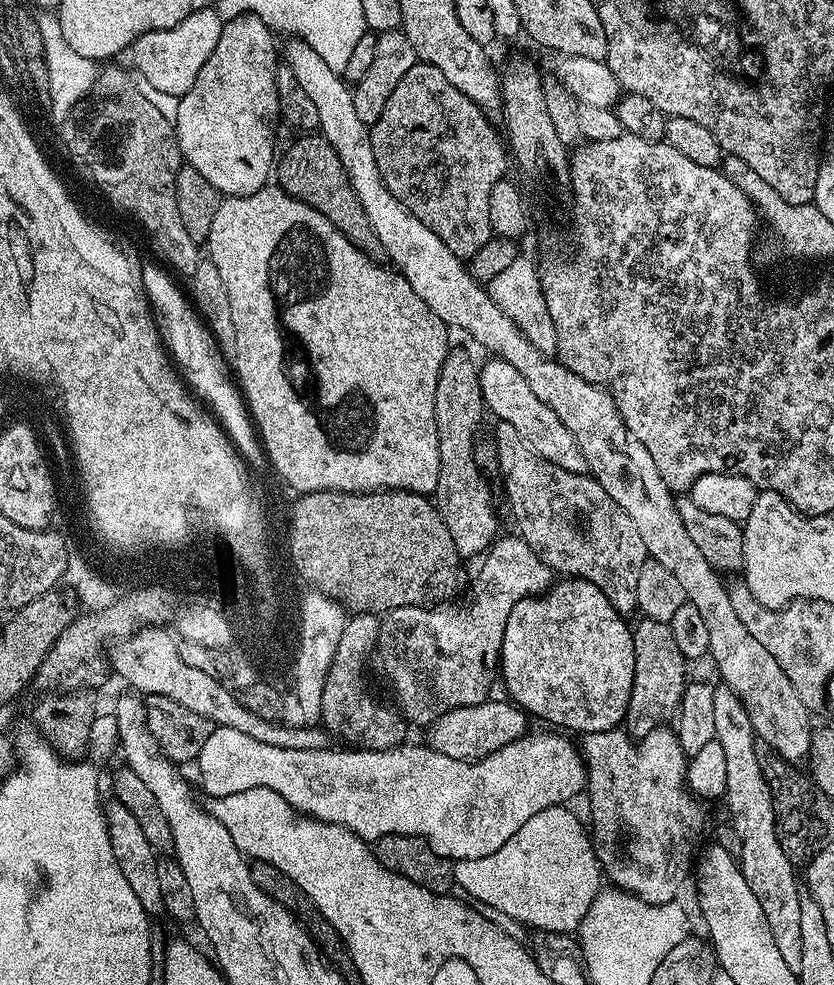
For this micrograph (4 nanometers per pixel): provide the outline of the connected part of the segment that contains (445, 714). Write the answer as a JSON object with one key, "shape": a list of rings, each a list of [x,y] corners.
{"shape":[[[489,698],[474,706],[441,711],[431,721],[432,729],[428,732],[427,743],[436,752],[446,754],[450,758],[473,761],[498,751],[512,740],[521,739],[529,731],[529,717],[515,703],[504,700]]]}

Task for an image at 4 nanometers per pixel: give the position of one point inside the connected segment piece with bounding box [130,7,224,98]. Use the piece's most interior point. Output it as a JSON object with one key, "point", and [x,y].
{"point":[169,59]}

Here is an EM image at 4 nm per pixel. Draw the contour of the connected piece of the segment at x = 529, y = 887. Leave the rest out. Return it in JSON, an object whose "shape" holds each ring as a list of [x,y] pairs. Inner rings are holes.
{"shape":[[[553,803],[546,810],[534,814],[527,822],[518,826],[518,832],[506,842],[508,858],[522,858],[524,870],[524,926],[541,928],[544,934],[572,934],[586,918],[586,910],[602,891],[602,867],[589,833],[584,833],[581,817],[572,813],[571,807]]]}

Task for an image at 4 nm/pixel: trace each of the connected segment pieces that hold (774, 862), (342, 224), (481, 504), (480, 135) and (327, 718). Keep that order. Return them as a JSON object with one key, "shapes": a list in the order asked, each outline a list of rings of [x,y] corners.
{"shapes":[[[[722,686],[716,688],[714,698],[714,730],[716,731],[717,742],[726,753],[726,790],[723,799],[728,800],[728,812],[732,828],[738,834],[740,843],[740,854],[738,857],[741,874],[745,876],[749,883],[750,890],[754,892],[754,897],[758,898],[758,903],[762,906],[762,911],[766,914],[767,925],[774,936],[775,945],[782,954],[783,961],[792,969],[799,969],[802,962],[802,906],[800,897],[802,888],[796,885],[796,872],[793,862],[782,850],[782,845],[778,840],[775,826],[774,806],[771,804],[771,792],[768,789],[766,778],[763,776],[762,766],[755,754],[755,744],[757,742],[756,733],[752,731],[752,723],[742,706],[742,702],[737,700],[731,687]]],[[[304,134],[288,149],[283,149],[274,168],[274,176],[279,187],[286,194],[308,203],[322,218],[326,218],[341,232],[358,250],[377,262],[388,260],[383,246],[378,242],[378,234],[374,234],[374,226],[370,226],[370,218],[366,218],[366,210],[362,210],[362,202],[358,202],[358,194],[354,194],[354,186],[350,186],[350,178],[346,178],[346,170],[342,170],[342,162],[338,162],[338,154],[334,154],[334,146],[326,142],[319,134]]],[[[453,347],[442,362],[442,370],[438,374],[438,386],[434,394],[434,414],[438,426],[440,451],[434,507],[444,519],[444,525],[450,530],[450,538],[454,538],[454,546],[464,558],[476,555],[479,557],[498,536],[492,492],[488,489],[487,482],[480,477],[480,468],[476,465],[475,456],[476,423],[479,422],[480,415],[485,415],[485,412],[477,361],[472,361],[470,353]]],[[[418,62],[414,66],[410,66],[410,70],[406,70],[402,82],[398,82],[398,86],[394,86],[394,94],[390,94],[390,98],[386,98],[386,106],[382,106],[382,114],[378,114],[378,118],[370,126],[372,145],[374,146],[374,162],[378,162],[378,174],[382,174],[382,182],[386,182],[390,194],[394,194],[394,198],[398,198],[398,202],[402,202],[404,209],[410,214],[414,214],[414,218],[418,218],[418,222],[422,222],[422,226],[430,226],[430,230],[434,230],[434,234],[438,234],[438,238],[442,238],[442,242],[446,242],[446,246],[450,246],[453,254],[461,258],[470,258],[474,254],[478,254],[478,250],[482,250],[482,246],[486,246],[486,242],[490,242],[494,238],[490,222],[490,190],[494,190],[494,186],[499,180],[505,179],[507,172],[504,171],[508,168],[508,160],[510,164],[510,152],[501,133],[499,136],[492,124],[495,123],[488,115],[474,102],[470,102],[470,98],[466,98],[466,94],[462,94],[462,90],[458,90],[458,86],[452,85],[446,79],[446,74],[442,74],[442,70],[438,70],[438,66]]],[[[356,614],[345,623],[340,645],[334,654],[334,662],[326,678],[326,690],[322,692],[322,714],[320,715],[320,720],[329,737],[337,736],[344,743],[341,745],[370,752],[385,752],[391,748],[399,748],[405,743],[407,736],[404,735],[409,728],[403,715],[391,703],[388,705],[375,700],[364,689],[364,676],[360,671],[364,668],[364,655],[367,654],[368,647],[371,644],[373,647],[377,639],[380,625],[381,621],[372,614]]]]}

